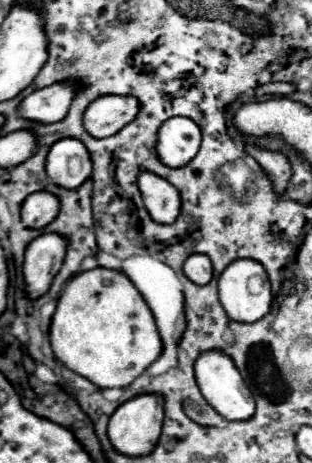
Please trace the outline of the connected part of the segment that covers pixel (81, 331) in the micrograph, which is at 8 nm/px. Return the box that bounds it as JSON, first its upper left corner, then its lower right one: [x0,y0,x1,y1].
[49,267,163,389]

